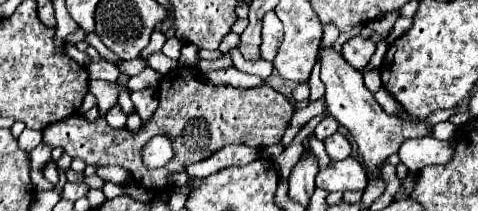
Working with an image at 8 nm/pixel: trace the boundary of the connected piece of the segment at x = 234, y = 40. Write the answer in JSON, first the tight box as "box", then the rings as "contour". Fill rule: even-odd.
{"box":[220,32,240,54],"contour":[[[228,32],[222,42],[220,42],[220,52],[224,54],[230,54],[230,50],[238,48],[240,46],[240,34],[234,34],[234,32]]]}

